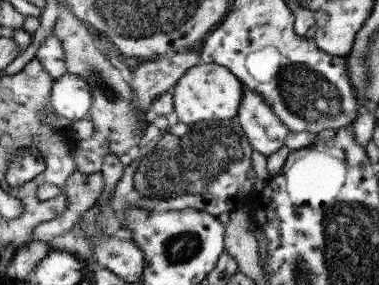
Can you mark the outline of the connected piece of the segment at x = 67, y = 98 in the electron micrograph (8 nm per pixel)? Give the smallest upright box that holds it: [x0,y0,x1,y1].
[51,73,92,120]

